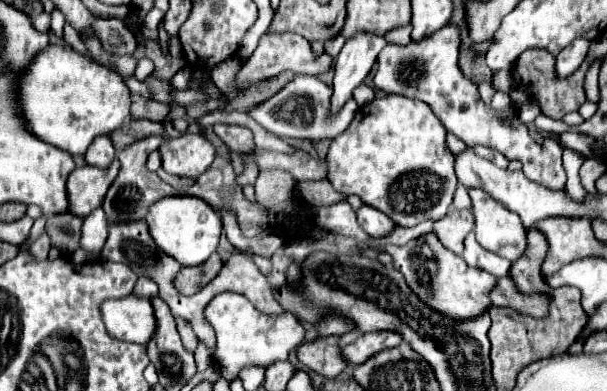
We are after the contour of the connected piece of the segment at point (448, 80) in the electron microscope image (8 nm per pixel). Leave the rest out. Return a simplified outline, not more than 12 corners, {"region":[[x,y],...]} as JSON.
{"region":[[452,24],[378,56],[376,86],[430,104],[448,132],[566,186],[562,146],[500,120],[458,68]]}

